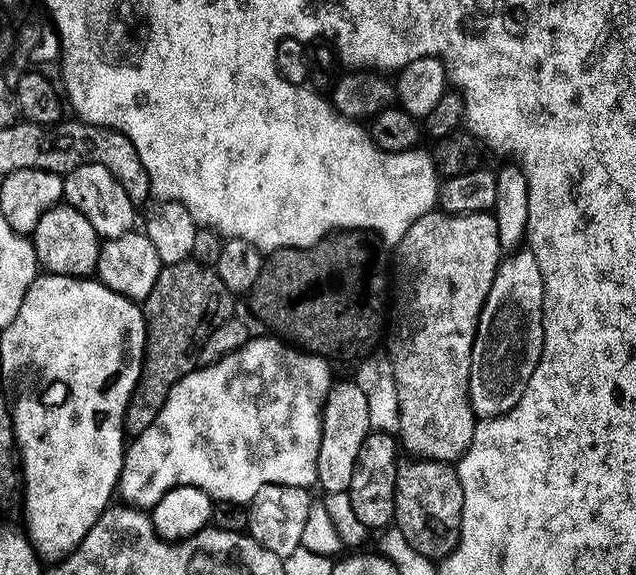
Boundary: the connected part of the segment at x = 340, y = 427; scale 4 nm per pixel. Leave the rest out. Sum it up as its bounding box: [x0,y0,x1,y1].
[317,381,373,495]

